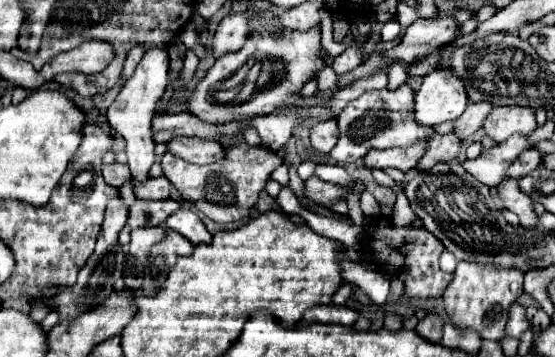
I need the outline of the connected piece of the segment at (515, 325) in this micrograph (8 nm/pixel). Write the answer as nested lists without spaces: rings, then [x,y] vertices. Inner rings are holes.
[[[514,303],[512,309],[510,309],[510,317],[508,317],[508,325],[506,325],[506,335],[520,337],[526,329],[532,329],[532,325],[526,319],[526,309],[522,305]]]

